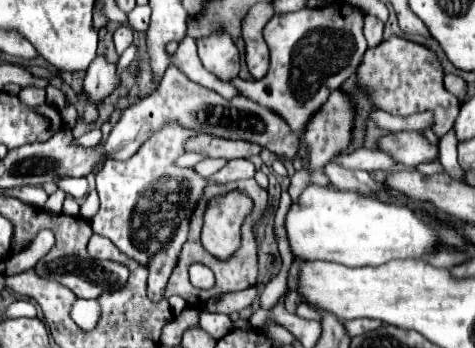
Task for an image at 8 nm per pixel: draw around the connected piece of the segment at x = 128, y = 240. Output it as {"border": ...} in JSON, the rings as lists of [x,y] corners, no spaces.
{"border":[[[171,124],[159,134],[153,134],[129,160],[103,162],[95,176],[101,208],[89,220],[91,228],[95,234],[109,238],[119,252],[147,266],[147,296],[151,302],[165,298],[169,274],[187,240],[191,210],[203,196],[203,188],[209,184],[207,178],[195,174],[191,168],[177,168],[173,164],[175,158],[185,152],[183,142],[187,138],[191,138],[189,130]]]}

